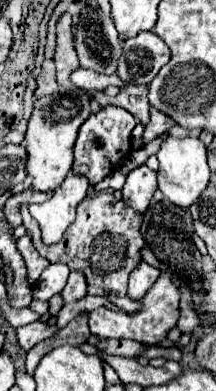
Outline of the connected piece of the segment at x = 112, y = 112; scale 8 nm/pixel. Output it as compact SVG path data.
M103 107L97 113L93 113L79 129L73 171L77 175L85 175L91 185L111 175L117 169L117 165L131 153L131 131L135 129L135 125L135 117L121 107Z

